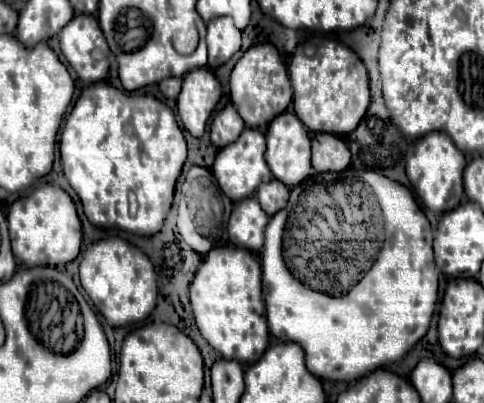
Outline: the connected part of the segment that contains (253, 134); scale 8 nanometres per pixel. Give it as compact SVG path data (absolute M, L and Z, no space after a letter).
M246 128L240 138L236 142L232 142L230 146L224 146L212 166L212 174L216 176L218 186L222 188L222 192L230 198L230 200L242 200L248 198L256 192L256 188L262 182L270 182L272 180L272 172L264 160L264 152L266 152L266 138L260 130L256 128Z

